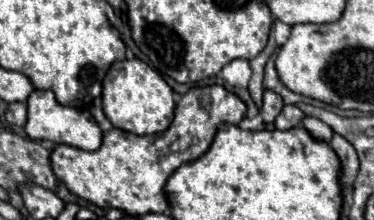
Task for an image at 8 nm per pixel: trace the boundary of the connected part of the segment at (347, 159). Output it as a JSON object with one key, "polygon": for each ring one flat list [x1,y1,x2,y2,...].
{"polygon":[[338,133,332,135,330,139,330,147,336,151,336,155,340,157,342,163,342,185,344,185,344,195,348,191,348,187,352,185,356,173,358,173,358,157,356,157,356,149,352,149,352,145,348,141,344,141,344,137,340,137]]}

